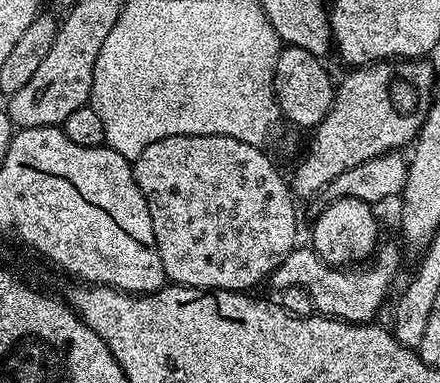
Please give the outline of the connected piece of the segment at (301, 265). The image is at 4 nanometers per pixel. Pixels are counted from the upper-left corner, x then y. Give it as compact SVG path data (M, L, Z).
M380 243L373 259L366 266L332 266L320 260L319 255L310 247L299 246L277 266L269 277L269 284L276 290L305 290L305 294L309 294L313 302L315 312L320 316L332 316L334 320L347 320L351 324L366 324L378 317L375 315L399 272L400 245L396 244Z

